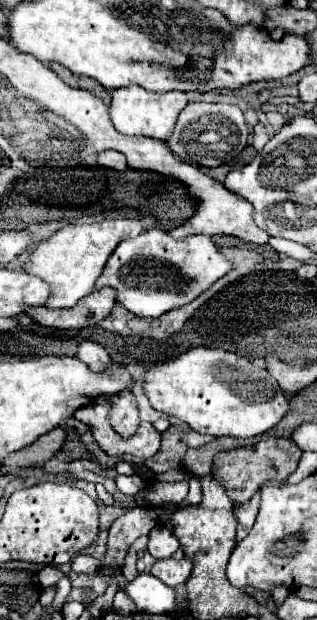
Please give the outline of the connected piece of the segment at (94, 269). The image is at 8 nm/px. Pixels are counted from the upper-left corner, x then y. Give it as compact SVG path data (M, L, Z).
M108 219L108 221L92 223L92 225L66 225L58 229L56 233L52 233L50 237L42 239L34 247L34 251L30 253L24 265L24 271L44 279L50 285L52 297L48 297L44 307L48 309L72 307L94 289L94 283L100 277L116 245L120 241L138 237L140 231L142 231L140 219Z

